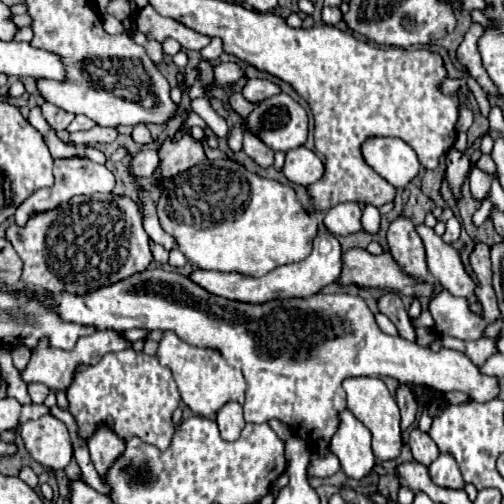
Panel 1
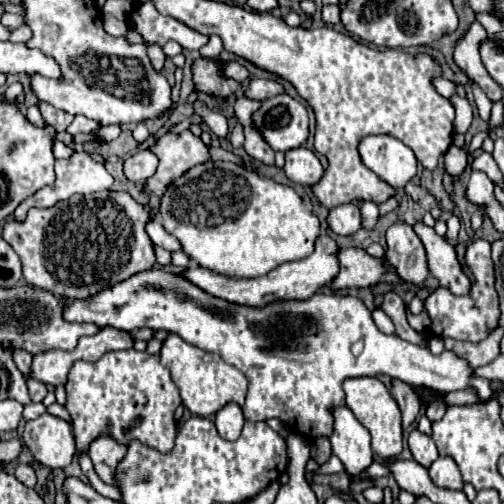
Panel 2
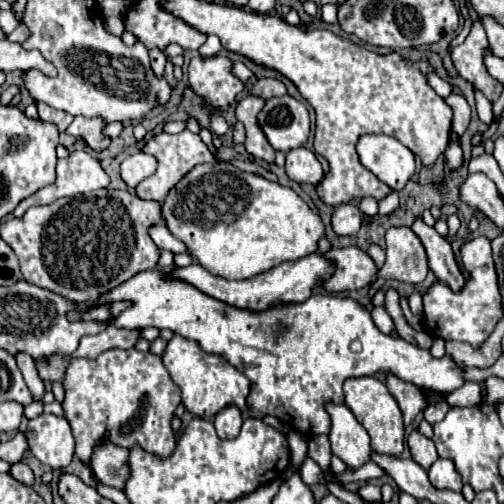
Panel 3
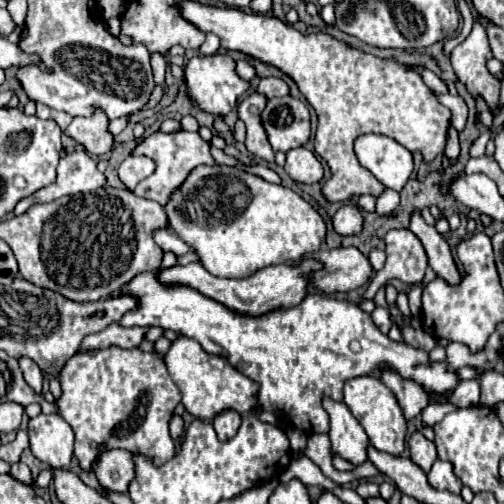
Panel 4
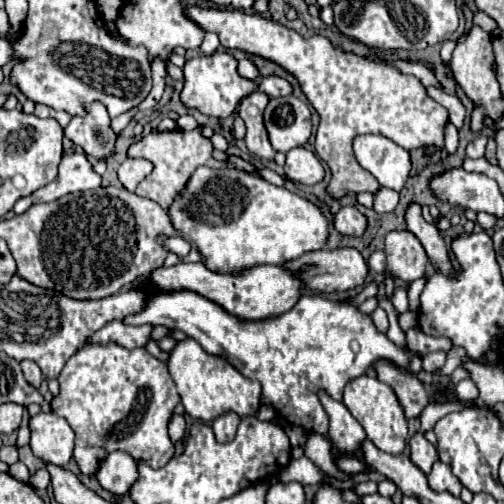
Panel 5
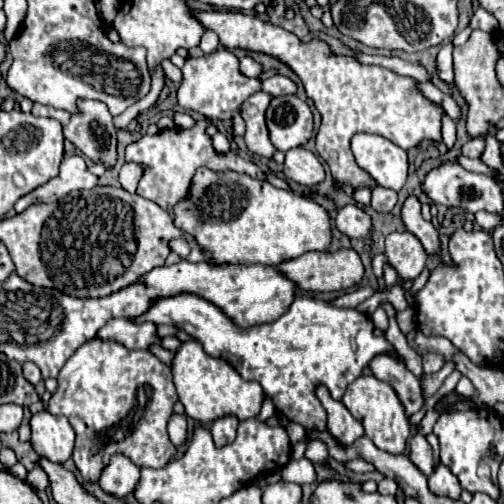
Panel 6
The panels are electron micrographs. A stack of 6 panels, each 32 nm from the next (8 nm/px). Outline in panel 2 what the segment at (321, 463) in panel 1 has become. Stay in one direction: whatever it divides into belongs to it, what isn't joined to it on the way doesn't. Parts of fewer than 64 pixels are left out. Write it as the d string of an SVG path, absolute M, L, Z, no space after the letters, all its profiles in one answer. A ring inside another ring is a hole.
M330 456L330 460L324 464L324 466L320 466L318 468L318 472L320 474L338 474L338 472L342 472L344 470L344 466L342 466L342 462L340 462L340 458L338 456Z

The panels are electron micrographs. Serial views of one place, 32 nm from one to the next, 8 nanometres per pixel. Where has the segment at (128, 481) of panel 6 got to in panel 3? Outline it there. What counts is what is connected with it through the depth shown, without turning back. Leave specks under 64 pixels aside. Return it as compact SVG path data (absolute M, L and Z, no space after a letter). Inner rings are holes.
M98 444L92 456L92 470L96 478L106 486L124 490L130 478L128 454L130 452L126 448L112 448L112 444Z

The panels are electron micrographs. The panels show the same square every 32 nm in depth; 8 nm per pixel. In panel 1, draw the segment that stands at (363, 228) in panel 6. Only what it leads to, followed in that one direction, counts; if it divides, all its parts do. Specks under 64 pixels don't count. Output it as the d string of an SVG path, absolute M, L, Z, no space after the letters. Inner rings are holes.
M344 202L326 212L324 224L336 236L348 236L362 230L360 206L356 202Z

